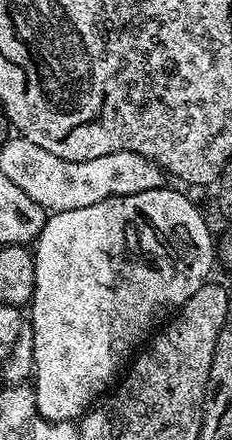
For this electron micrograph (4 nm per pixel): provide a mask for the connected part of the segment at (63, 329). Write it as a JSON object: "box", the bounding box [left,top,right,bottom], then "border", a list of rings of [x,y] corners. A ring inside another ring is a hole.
{"box":[28,187,216,421],"border":[[[163,187],[152,191],[140,191],[136,195],[109,197],[100,203],[92,203],[92,207],[76,207],[76,211],[50,213],[32,252],[34,254],[34,296],[30,298],[28,306],[28,322],[34,329],[32,374],[34,402],[38,413],[44,419],[74,421],[81,418],[82,414],[107,392],[108,386],[119,376],[123,366],[131,360],[135,350],[147,340],[148,334],[155,328],[153,325],[157,321],[165,322],[185,301],[192,299],[192,295],[196,295],[196,291],[200,291],[202,285],[207,284],[209,277],[206,276],[209,275],[210,268],[216,265],[216,237],[215,234],[210,234],[201,211],[184,194],[177,193],[169,187]]]}

